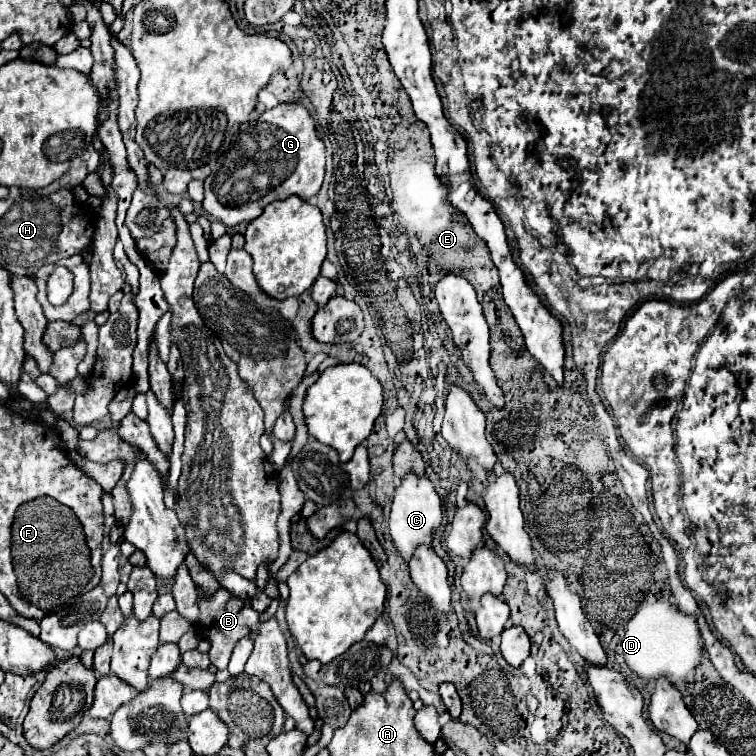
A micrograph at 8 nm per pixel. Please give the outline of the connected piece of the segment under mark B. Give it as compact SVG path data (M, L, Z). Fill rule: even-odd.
M197 587L197 605L199 605L199 619L195 623L195 627L199 629L201 637L209 641L209 659L217 669L227 669L229 657L233 647L245 637L253 641L253 653L247 661L247 673L255 675L259 679L263 679L265 683L269 683L275 699L279 701L279 705L283 707L283 711L295 719L295 727L301 729L303 733L311 735L313 733L313 719L309 717L309 707L305 705L299 689L293 683L293 675L289 669L289 659L287 659L287 643L285 637L277 625L275 617L269 617L265 621L261 621L261 613L257 613L251 607L251 601L243 601L239 597L235 597L231 591L219 587L213 595L207 595L201 587ZM205 621L207 621L207 631L205 631Z

